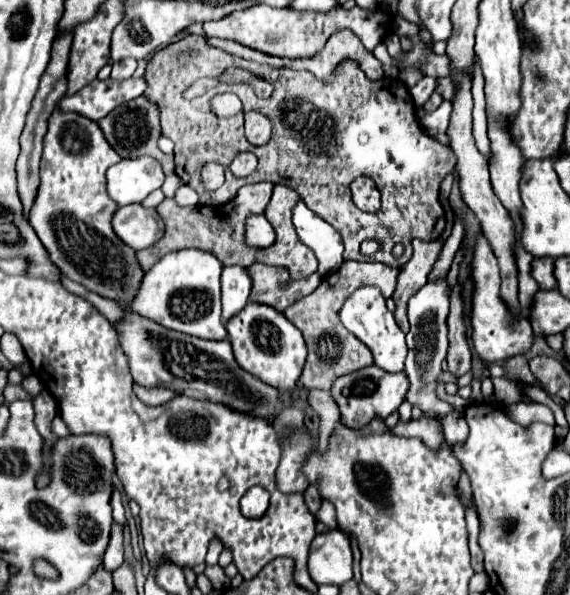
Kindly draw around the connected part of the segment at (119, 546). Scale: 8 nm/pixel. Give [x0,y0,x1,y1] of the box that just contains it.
[103,521,123,571]

